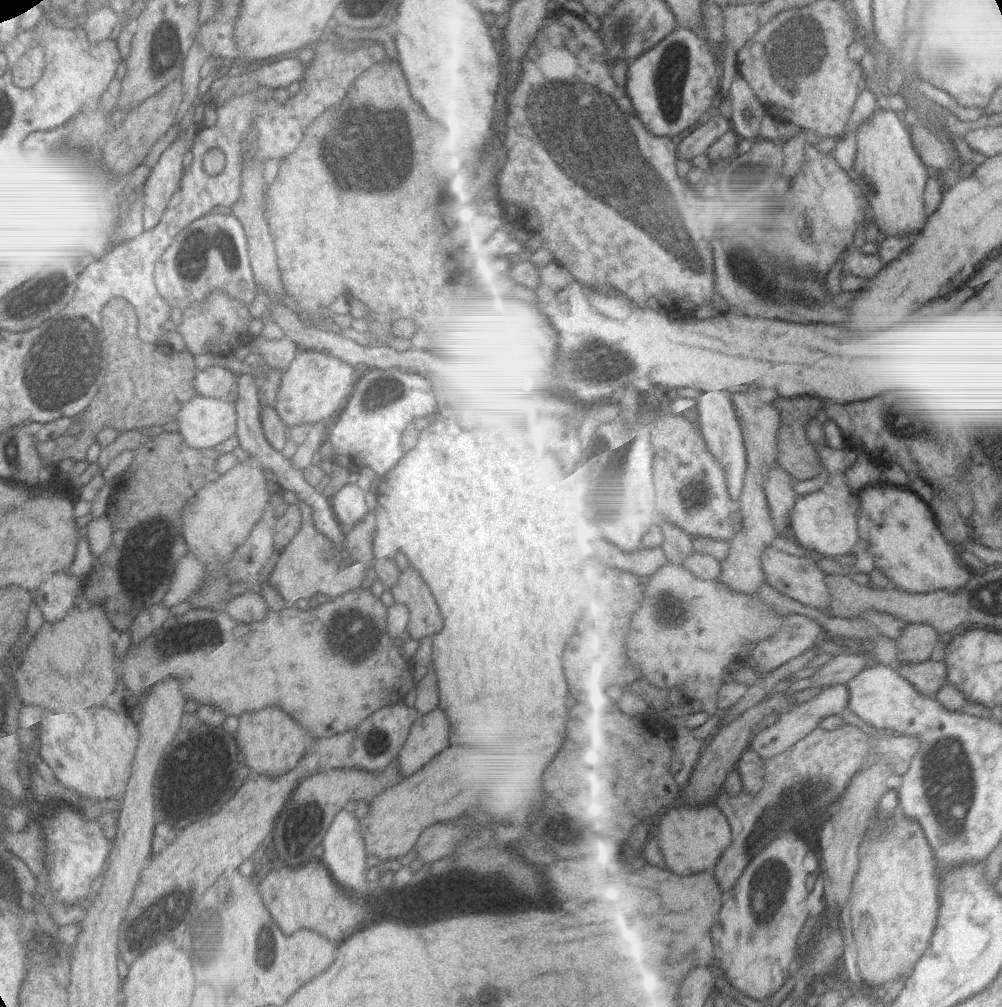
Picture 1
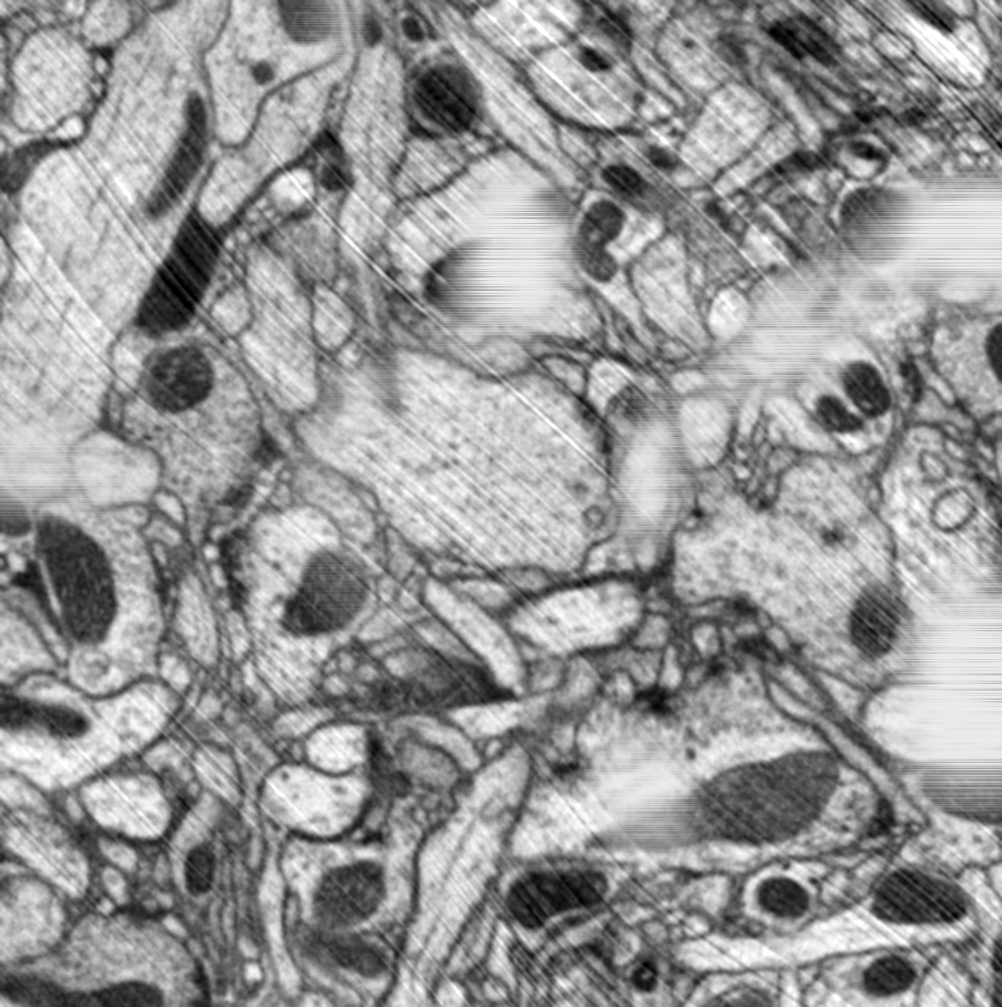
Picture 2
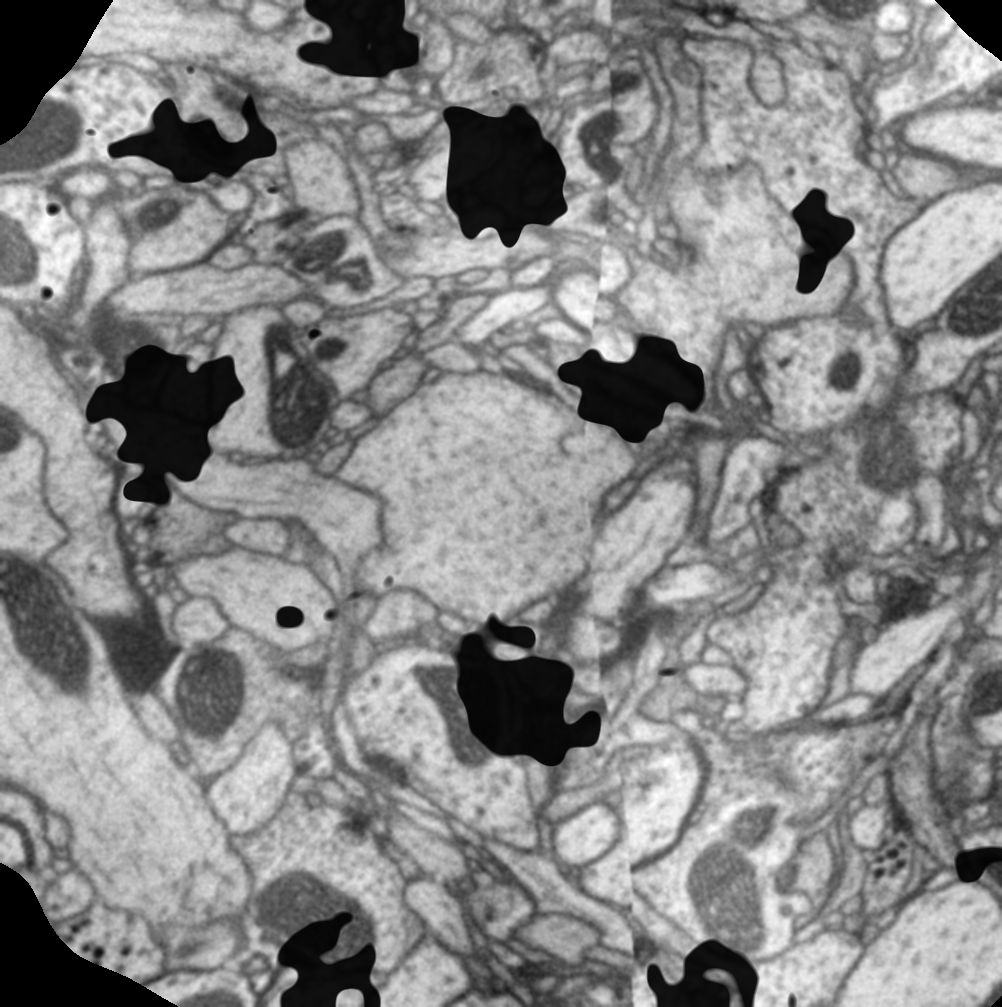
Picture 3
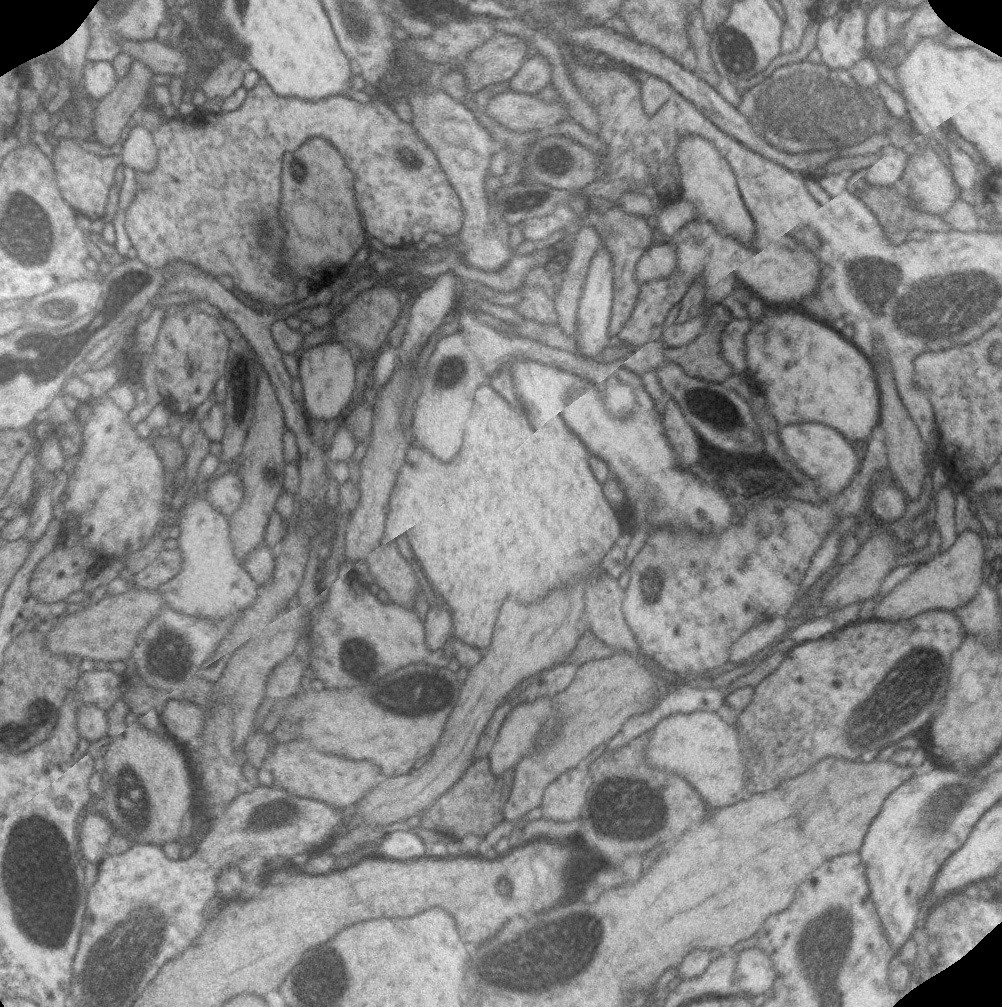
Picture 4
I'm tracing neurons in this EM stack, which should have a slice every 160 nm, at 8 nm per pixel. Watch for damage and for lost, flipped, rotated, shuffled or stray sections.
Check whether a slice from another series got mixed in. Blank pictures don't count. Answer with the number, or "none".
none

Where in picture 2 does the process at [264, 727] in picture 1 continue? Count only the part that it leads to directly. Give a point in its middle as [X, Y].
[428, 164]

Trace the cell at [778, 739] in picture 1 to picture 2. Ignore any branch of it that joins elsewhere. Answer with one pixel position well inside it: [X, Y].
[173, 670]

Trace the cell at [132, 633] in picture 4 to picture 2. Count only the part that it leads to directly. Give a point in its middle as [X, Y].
[733, 120]

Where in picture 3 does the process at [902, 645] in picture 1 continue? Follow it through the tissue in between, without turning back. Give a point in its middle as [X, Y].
[563, 939]

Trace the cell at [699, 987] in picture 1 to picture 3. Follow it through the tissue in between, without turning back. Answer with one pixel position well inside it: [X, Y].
[73, 892]

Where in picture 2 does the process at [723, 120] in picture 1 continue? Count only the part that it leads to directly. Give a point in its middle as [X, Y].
[714, 892]

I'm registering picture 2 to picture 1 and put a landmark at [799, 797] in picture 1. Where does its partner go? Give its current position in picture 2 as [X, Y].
[82, 581]

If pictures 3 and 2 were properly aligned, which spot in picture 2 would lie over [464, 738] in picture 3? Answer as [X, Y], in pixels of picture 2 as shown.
[312, 607]

